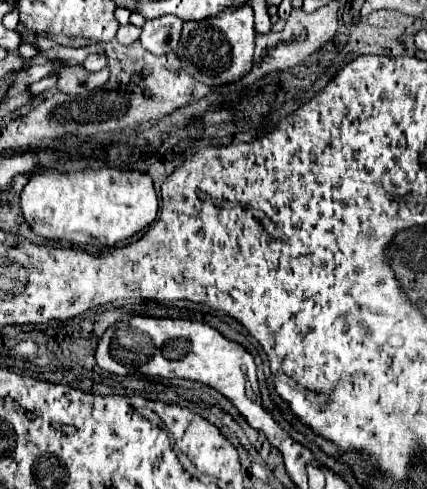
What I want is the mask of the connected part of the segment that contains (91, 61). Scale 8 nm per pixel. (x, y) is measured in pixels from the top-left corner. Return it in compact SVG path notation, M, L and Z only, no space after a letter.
M92 54L84 60L84 68L90 72L98 72L98 70L106 68L106 64L108 64L108 58L104 54Z

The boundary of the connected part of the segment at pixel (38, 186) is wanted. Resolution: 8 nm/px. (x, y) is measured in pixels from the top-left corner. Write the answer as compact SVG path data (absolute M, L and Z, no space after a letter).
M88 168L74 170L66 174L58 172L38 172L22 190L22 212L32 232L44 240L68 242L74 246L92 246L94 250L114 248L118 242L134 236L154 222L158 214L158 198L152 186L152 178L138 170L104 170Z

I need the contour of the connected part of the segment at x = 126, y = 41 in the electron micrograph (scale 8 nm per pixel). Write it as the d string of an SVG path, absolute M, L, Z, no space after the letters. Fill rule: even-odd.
M126 24L126 26L120 26L118 28L118 34L116 34L116 40L124 46L130 46L132 42L136 42L140 36L140 28L138 26L132 26L132 24Z

